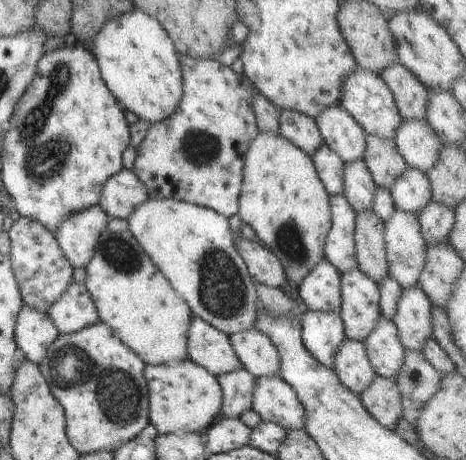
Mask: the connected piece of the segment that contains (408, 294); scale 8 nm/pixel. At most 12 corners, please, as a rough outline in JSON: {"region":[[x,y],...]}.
{"region":[[403,290],[392,320],[405,351],[433,339],[432,306]]}

